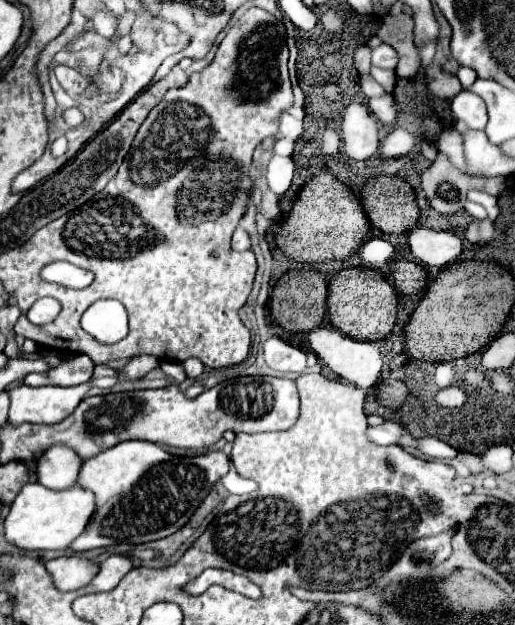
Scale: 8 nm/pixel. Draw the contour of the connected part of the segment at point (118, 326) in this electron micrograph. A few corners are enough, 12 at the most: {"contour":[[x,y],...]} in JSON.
{"contour":[[99,300],[81,316],[97,342],[127,336],[127,312],[117,300]]}

